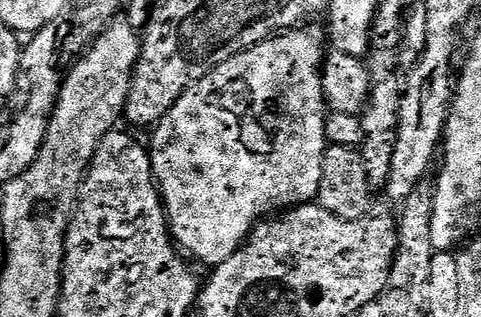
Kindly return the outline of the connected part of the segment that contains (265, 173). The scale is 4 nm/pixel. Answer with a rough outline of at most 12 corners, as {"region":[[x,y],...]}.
{"region":[[327,39],[223,61],[152,128],[170,236],[209,269],[312,203]]}

